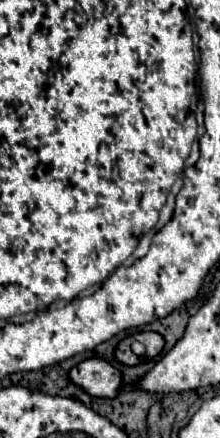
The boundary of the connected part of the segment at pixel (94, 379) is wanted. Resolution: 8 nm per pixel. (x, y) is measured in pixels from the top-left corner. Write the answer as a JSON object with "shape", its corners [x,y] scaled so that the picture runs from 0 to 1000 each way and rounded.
{"shape":[[[386,820],[314,847],[323,874],[386,888],[414,906],[514,906],[550,879],[550,852],[477,820]]]}

